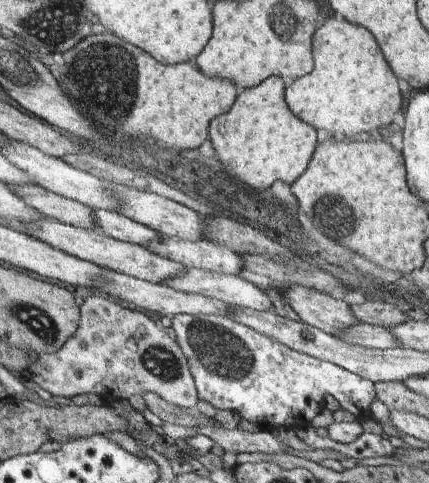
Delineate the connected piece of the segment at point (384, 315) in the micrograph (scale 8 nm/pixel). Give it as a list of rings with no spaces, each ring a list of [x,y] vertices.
[[[386,301],[356,302],[350,306],[353,315],[360,323],[370,323],[381,327],[395,327],[397,324],[410,318],[395,305],[386,303]]]

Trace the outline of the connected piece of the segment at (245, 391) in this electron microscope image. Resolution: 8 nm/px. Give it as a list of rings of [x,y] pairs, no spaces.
[[[176,315],[171,321],[171,327],[176,332],[175,339],[187,355],[187,363],[194,374],[195,384],[199,387],[200,400],[212,404],[216,409],[238,412],[245,422],[254,423],[258,428],[284,426],[295,430],[310,426],[312,418],[322,410],[322,398],[326,394],[332,394],[340,406],[354,414],[358,420],[366,421],[371,418],[370,404],[378,397],[375,383],[371,380],[340,365],[321,361],[282,343],[276,343],[228,316]]]

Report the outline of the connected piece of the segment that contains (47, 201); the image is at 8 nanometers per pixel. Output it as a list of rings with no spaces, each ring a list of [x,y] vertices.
[[[38,184],[18,185],[12,188],[30,208],[37,210],[44,217],[83,229],[93,228],[90,208],[78,201],[50,192]]]

